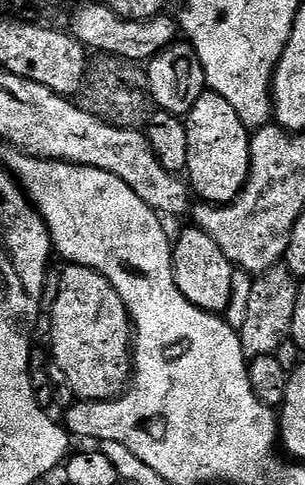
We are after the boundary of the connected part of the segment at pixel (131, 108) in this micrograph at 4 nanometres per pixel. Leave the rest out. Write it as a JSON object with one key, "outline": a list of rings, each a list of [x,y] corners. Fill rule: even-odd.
{"outline":[[[100,55],[86,69],[77,102],[85,112],[121,129],[144,129],[153,113],[146,69],[134,61]]]}

